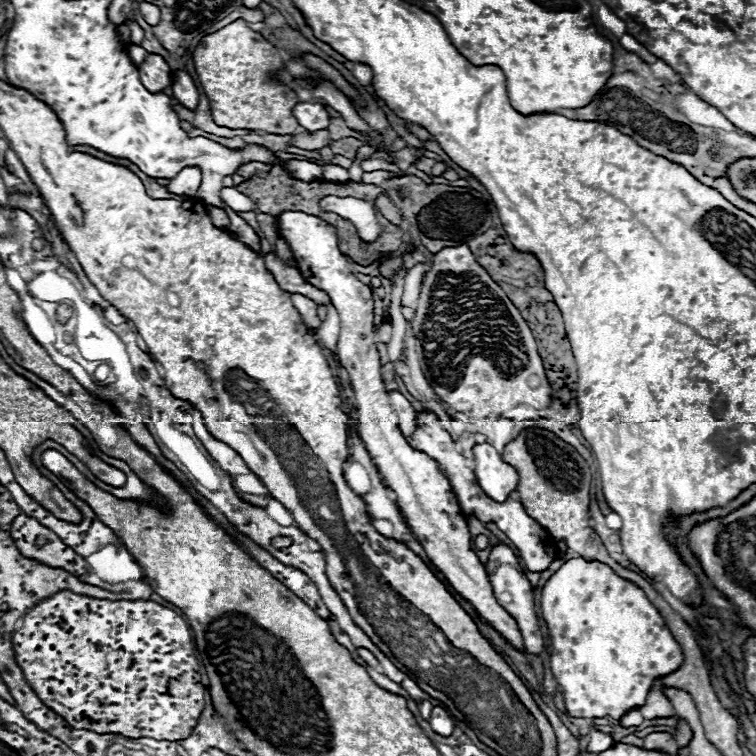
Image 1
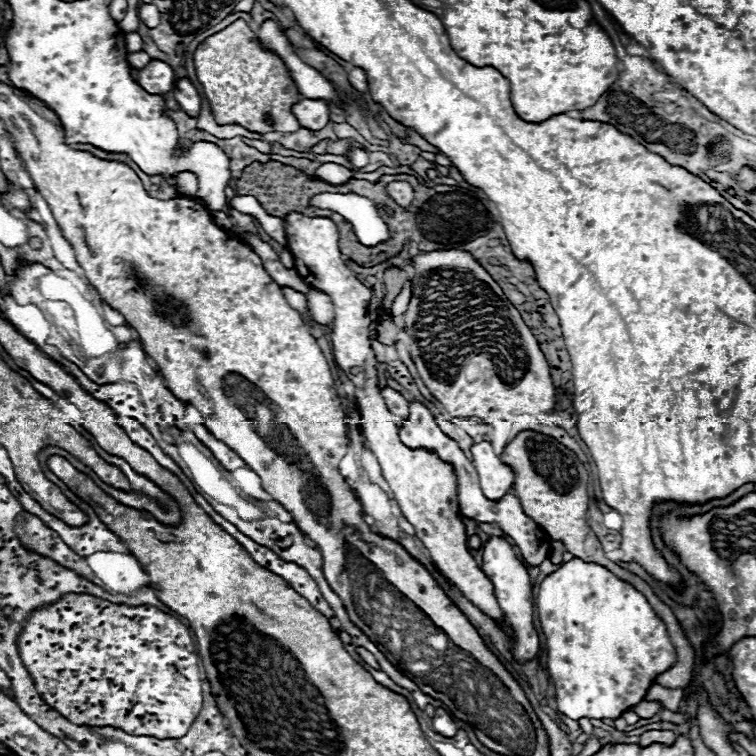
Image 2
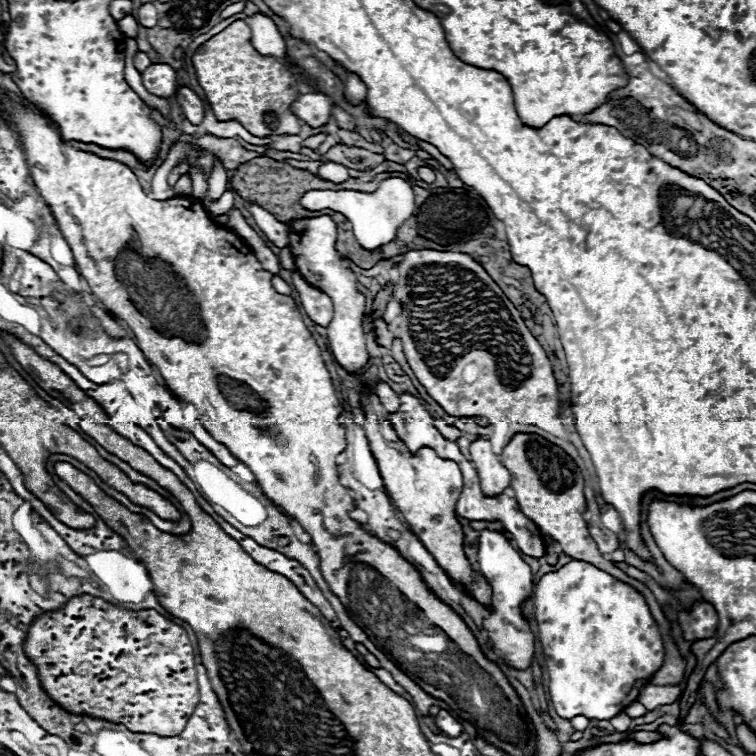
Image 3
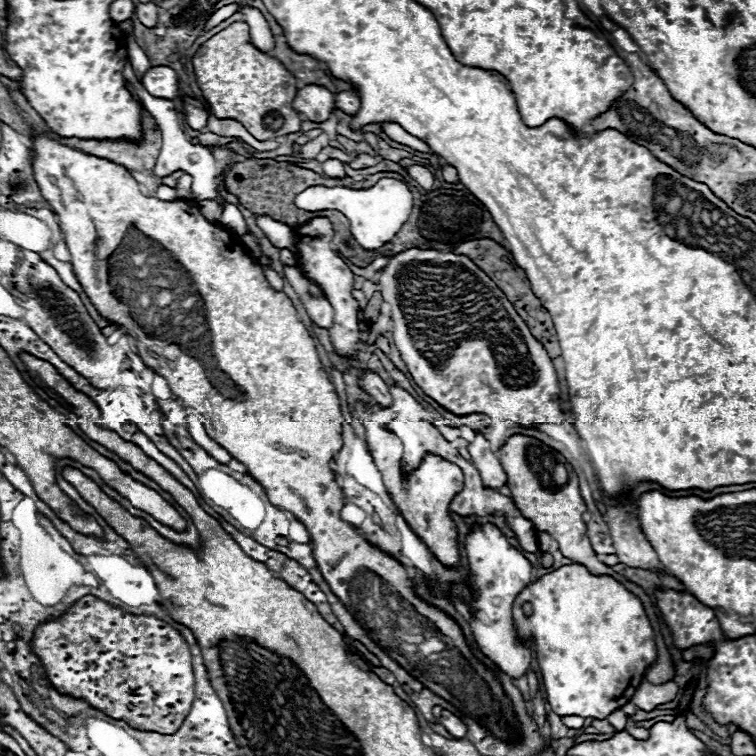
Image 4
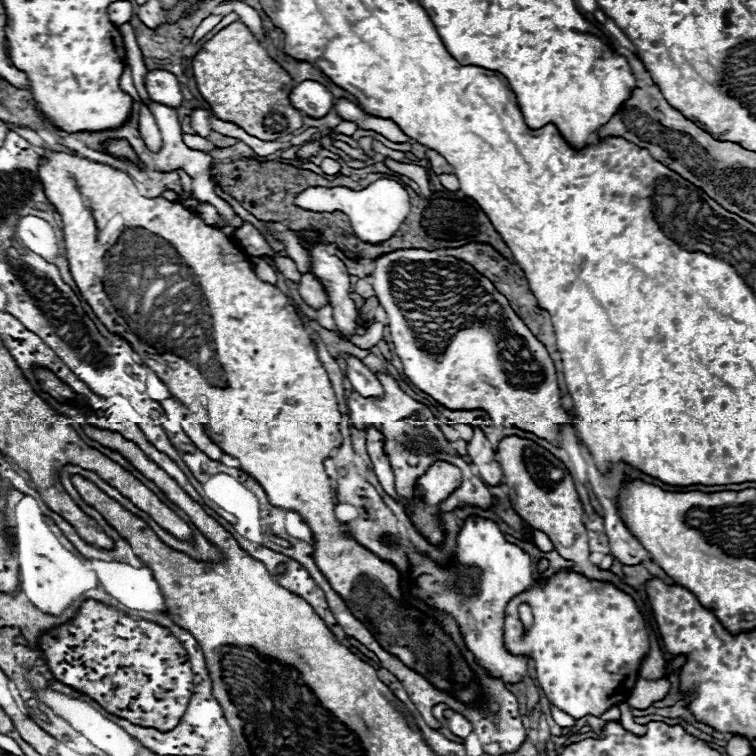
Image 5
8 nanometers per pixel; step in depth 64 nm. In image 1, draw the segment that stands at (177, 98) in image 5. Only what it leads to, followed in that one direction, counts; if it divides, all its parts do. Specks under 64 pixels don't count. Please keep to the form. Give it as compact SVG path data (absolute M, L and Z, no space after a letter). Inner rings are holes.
M148 54L146 60L138 66L140 80L150 92L162 92L172 84L172 70L168 62L158 54Z

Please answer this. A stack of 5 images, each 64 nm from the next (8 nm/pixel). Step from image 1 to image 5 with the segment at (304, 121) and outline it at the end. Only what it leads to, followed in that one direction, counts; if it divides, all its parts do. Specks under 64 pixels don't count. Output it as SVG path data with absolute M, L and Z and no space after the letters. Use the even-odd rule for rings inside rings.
M306 80L306 82L300 82L292 90L290 102L296 110L306 112L306 116L322 118L334 106L334 96L326 86L314 82L314 80Z

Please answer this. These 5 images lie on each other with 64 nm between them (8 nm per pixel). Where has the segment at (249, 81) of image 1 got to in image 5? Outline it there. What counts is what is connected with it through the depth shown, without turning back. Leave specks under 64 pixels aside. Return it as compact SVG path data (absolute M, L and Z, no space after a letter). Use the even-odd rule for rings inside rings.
M242 22L226 26L204 42L192 60L192 68L198 90L216 118L234 122L260 140L276 140L302 128L302 112L290 104L294 80L266 54Z

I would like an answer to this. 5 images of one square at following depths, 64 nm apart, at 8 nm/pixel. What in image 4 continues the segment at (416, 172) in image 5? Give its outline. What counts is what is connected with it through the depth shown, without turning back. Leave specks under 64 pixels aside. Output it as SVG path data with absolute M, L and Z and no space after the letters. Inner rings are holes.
M410 166L410 168L406 168L408 170L408 174L416 180L416 182L420 182L424 188L432 188L432 184L434 184L434 174L428 170L428 168L424 168L424 166Z

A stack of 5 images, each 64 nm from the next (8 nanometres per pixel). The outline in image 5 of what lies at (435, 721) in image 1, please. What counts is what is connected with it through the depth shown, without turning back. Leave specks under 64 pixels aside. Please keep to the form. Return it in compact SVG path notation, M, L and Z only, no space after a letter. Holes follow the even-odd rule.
M446 710L444 712L444 726L452 732L452 734L456 734L456 736L460 736L460 738L466 738L470 732L472 732L472 724L462 716L462 714L458 714L458 712L454 712L454 710Z

